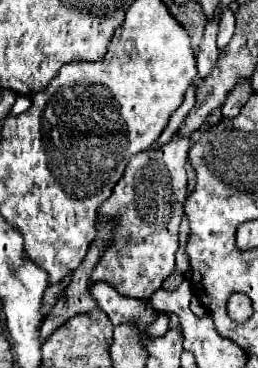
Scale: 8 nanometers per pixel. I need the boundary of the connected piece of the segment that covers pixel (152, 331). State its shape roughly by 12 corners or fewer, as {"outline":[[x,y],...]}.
{"outline":[[157,313],[155,321],[145,327],[149,339],[167,333],[169,315]]}

